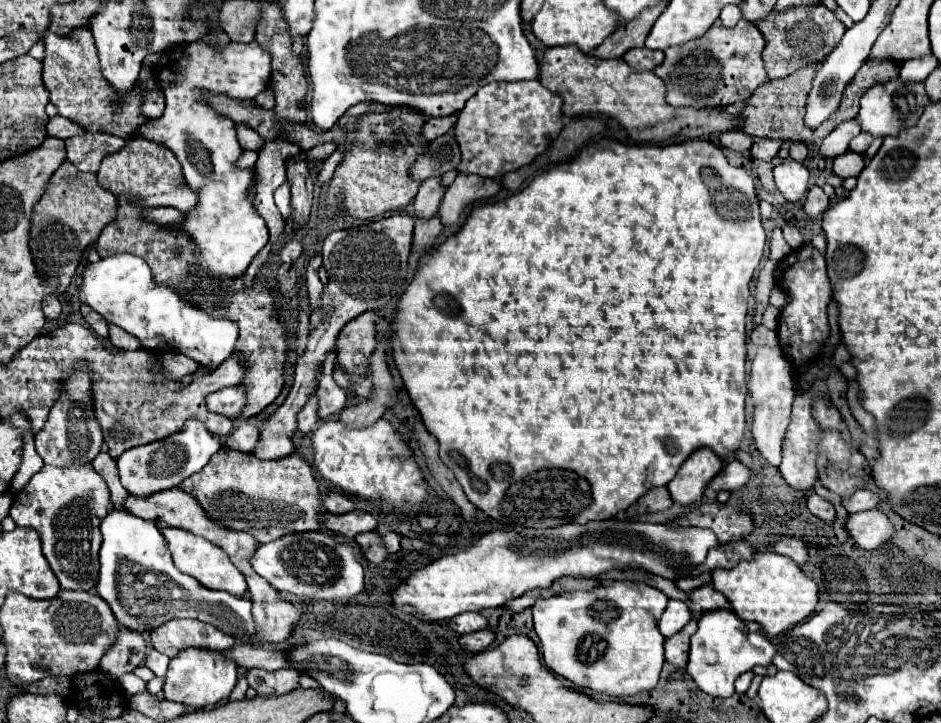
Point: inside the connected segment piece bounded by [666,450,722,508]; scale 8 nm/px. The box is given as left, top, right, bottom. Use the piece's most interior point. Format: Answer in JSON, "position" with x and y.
{"position":[687,487]}

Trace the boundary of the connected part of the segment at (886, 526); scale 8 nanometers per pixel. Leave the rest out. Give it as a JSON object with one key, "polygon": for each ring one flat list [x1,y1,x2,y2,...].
{"polygon":[[880,510,850,514,846,522,846,530,856,540,856,544,864,550,880,548,882,544,890,542,890,538,896,532,890,518]]}

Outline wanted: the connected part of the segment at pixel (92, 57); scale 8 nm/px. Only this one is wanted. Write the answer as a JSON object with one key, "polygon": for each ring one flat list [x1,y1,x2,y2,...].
{"polygon":[[76,28,70,34,48,32,44,36,44,86,50,94,50,102,58,108,58,114,80,124,86,132,106,132,120,138,130,138,138,126,146,124,148,118,142,114,144,98,150,92,162,92,164,82,152,74,146,82,136,82,128,92,122,94,122,100,116,98,120,92,104,80,98,64,98,54,94,46,94,36,88,28]]}

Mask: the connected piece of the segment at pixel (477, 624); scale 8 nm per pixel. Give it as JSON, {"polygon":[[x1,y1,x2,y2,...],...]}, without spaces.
{"polygon":[[464,612,464,614,460,614,460,616,450,620,450,628,456,630,458,634,468,634,468,632,476,632,476,630,488,628,488,622,478,612]]}

